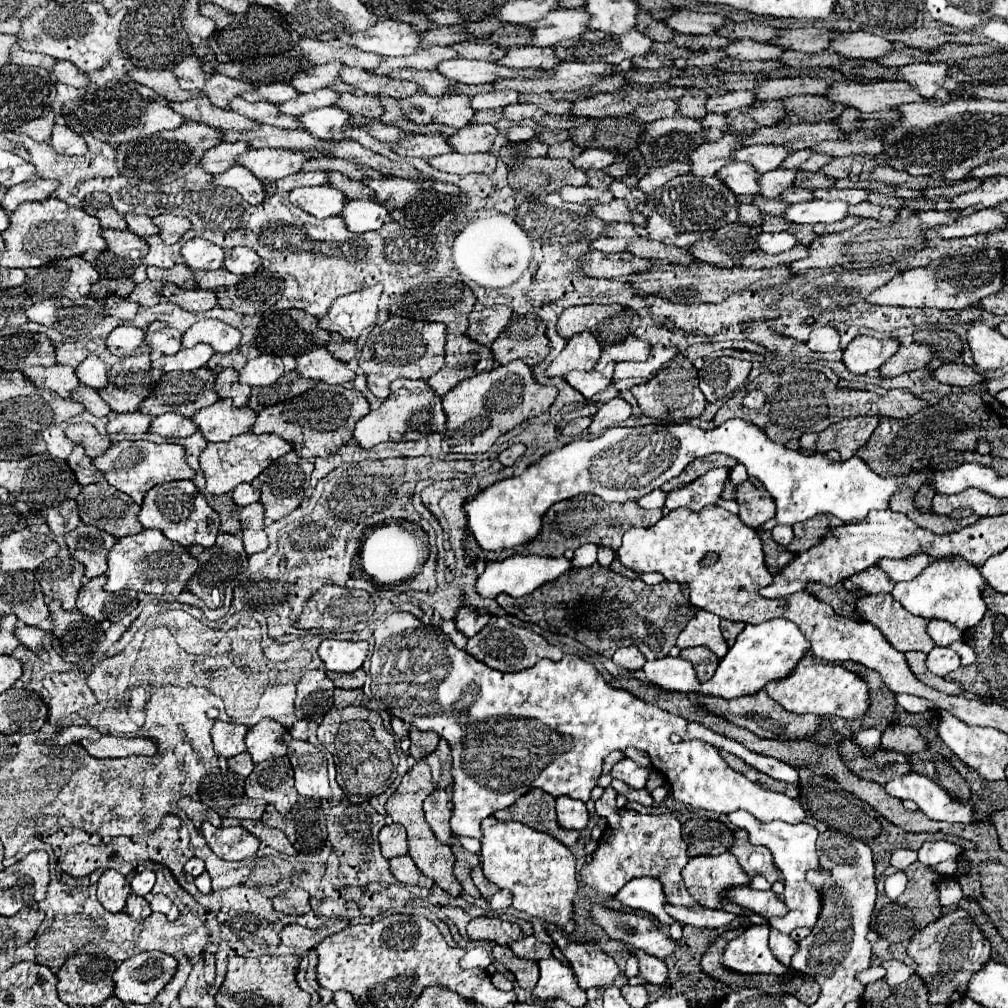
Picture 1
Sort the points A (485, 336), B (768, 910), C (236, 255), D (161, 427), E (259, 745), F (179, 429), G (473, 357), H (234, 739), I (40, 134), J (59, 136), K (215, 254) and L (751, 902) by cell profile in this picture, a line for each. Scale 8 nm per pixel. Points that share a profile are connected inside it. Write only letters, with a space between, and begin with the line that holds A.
A
B L
C
D F
E
G
H
I
J
K

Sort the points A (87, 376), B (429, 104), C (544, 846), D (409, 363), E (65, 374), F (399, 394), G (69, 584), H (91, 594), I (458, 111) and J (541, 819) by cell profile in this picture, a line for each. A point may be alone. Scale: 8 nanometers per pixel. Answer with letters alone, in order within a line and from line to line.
A
B I
C
D
E
F
G
H
J

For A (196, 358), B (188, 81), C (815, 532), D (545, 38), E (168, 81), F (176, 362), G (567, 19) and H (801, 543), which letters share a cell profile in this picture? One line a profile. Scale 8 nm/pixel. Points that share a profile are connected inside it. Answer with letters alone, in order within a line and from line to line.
A F
B
C H
D G
E

